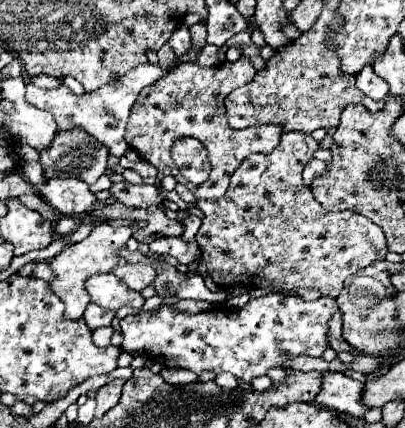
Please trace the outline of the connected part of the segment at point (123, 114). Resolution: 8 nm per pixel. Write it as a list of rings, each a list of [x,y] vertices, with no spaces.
[[[145,63],[141,67],[131,69],[125,77],[117,79],[117,83],[109,83],[93,93],[83,93],[83,95],[75,95],[71,93],[65,85],[57,87],[57,89],[39,89],[35,85],[27,85],[27,103],[31,103],[37,109],[45,109],[53,115],[55,123],[57,123],[57,131],[69,131],[73,127],[87,131],[89,135],[93,135],[99,143],[109,147],[111,155],[125,155],[125,151],[129,149],[129,145],[123,139],[125,133],[125,125],[127,125],[127,117],[129,117],[129,109],[133,107],[139,91],[143,87],[153,85],[157,79],[161,79],[167,71],[163,71],[159,65],[151,65]]]

